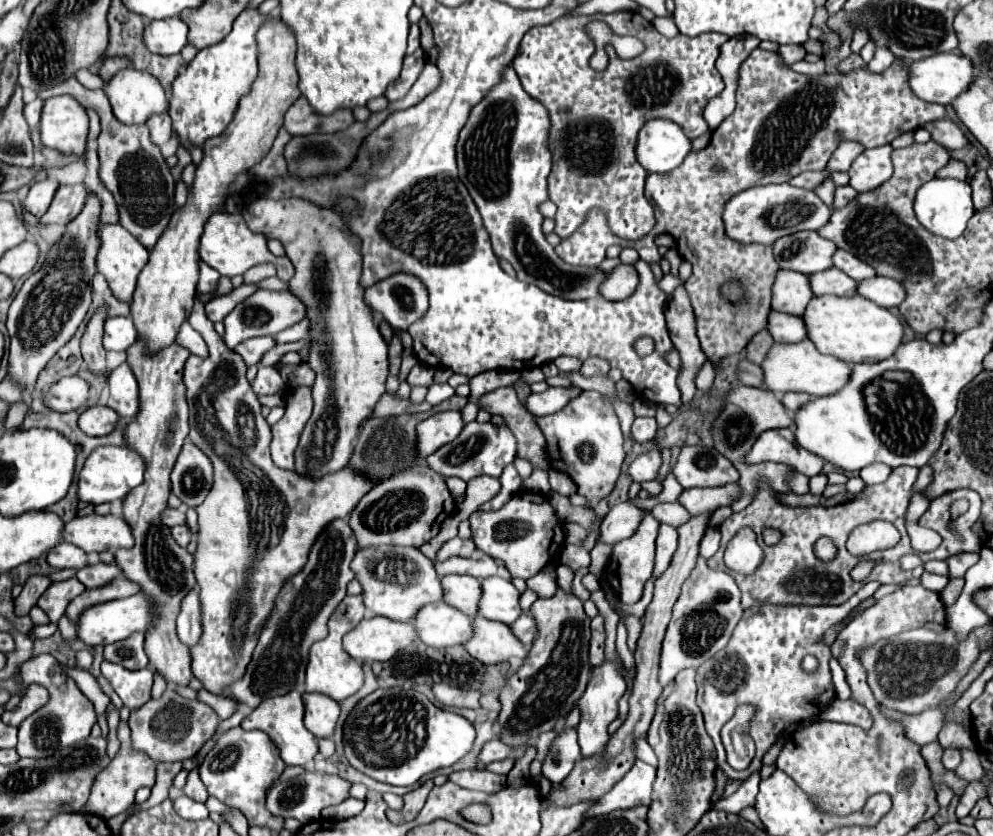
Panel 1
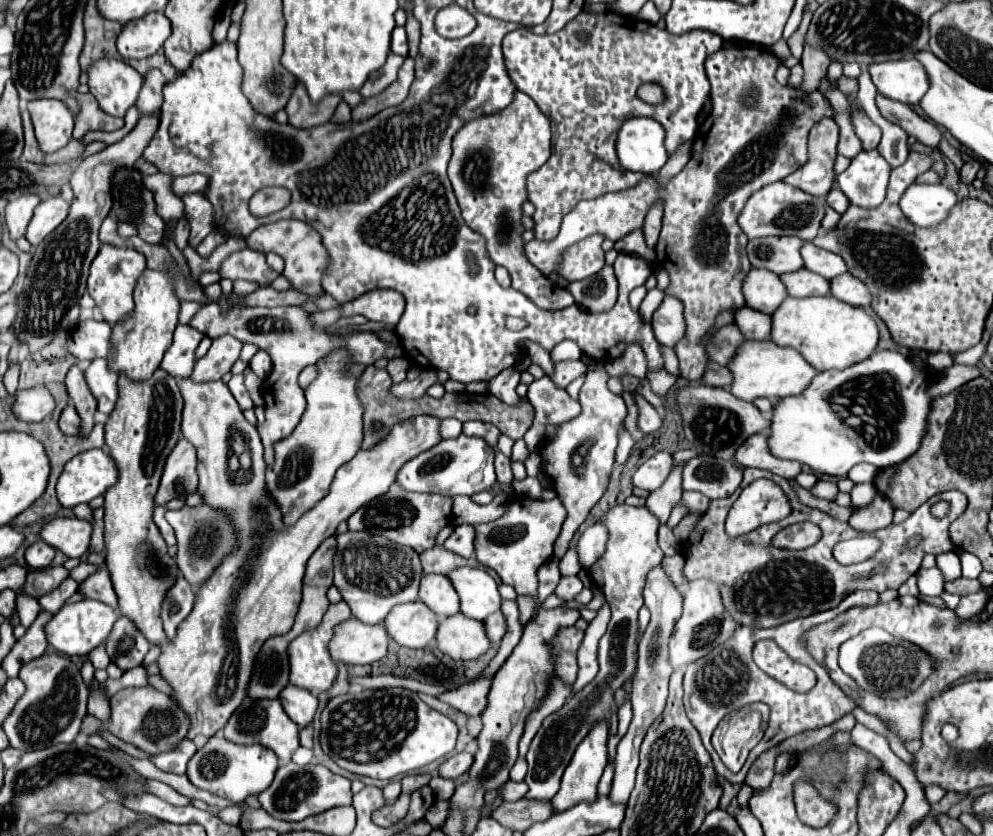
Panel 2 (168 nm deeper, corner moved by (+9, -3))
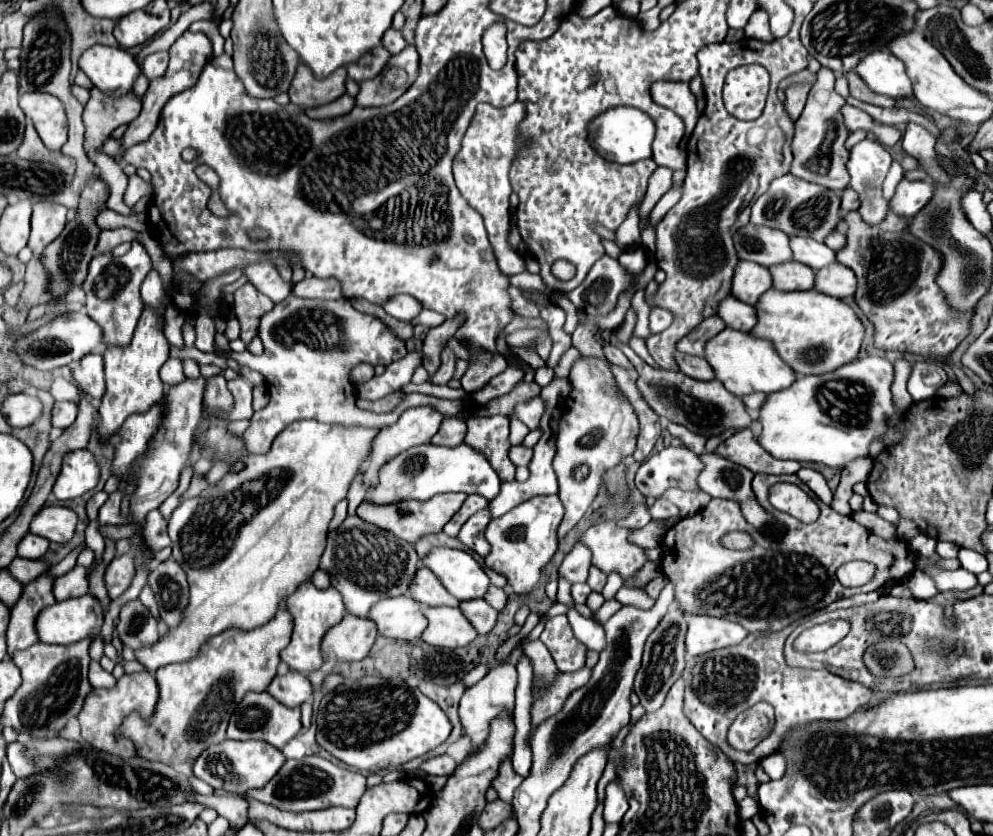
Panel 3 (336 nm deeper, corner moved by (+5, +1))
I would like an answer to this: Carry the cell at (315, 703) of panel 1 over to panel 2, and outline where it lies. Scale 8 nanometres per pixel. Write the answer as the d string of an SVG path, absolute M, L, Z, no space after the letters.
M285 686L279 696L285 712L299 724L299 728L305 728L311 724L315 710L317 710L317 698L303 688L297 686Z

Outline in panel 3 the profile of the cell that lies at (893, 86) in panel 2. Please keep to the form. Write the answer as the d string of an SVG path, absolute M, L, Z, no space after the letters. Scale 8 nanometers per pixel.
M871 52L857 64L857 74L873 88L873 92L891 96L895 100L911 98L913 86L905 72L905 64L897 60L891 52Z

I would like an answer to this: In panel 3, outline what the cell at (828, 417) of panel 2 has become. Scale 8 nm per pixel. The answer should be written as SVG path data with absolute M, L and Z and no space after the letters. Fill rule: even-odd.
M871 354L851 364L845 364L829 374L797 378L789 388L767 396L759 416L763 430L757 440L775 458L789 458L797 462L819 462L829 468L845 468L849 462L869 456L873 440L881 440L885 448L891 448L905 438L905 422L907 422L907 408L901 412L893 404L891 394L893 374L895 374L893 364L885 356ZM893 416L897 420L893 426L889 426L889 418Z

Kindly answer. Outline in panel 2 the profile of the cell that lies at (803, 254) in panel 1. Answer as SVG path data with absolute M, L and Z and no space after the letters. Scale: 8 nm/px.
M757 238L747 242L747 256L753 268L765 268L775 274L787 274L803 268L803 258L799 254L803 240L797 238Z

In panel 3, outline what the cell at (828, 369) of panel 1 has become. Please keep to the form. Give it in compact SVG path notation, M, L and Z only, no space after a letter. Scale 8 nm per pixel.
M725 328L713 340L709 340L705 358L711 364L711 368L715 370L717 380L721 380L725 384L725 388L739 398L753 394L753 392L773 394L773 392L785 390L793 384L793 380L797 376L795 370L777 354L775 346L769 340L753 338L753 336L749 336L745 332L737 332L733 328Z

